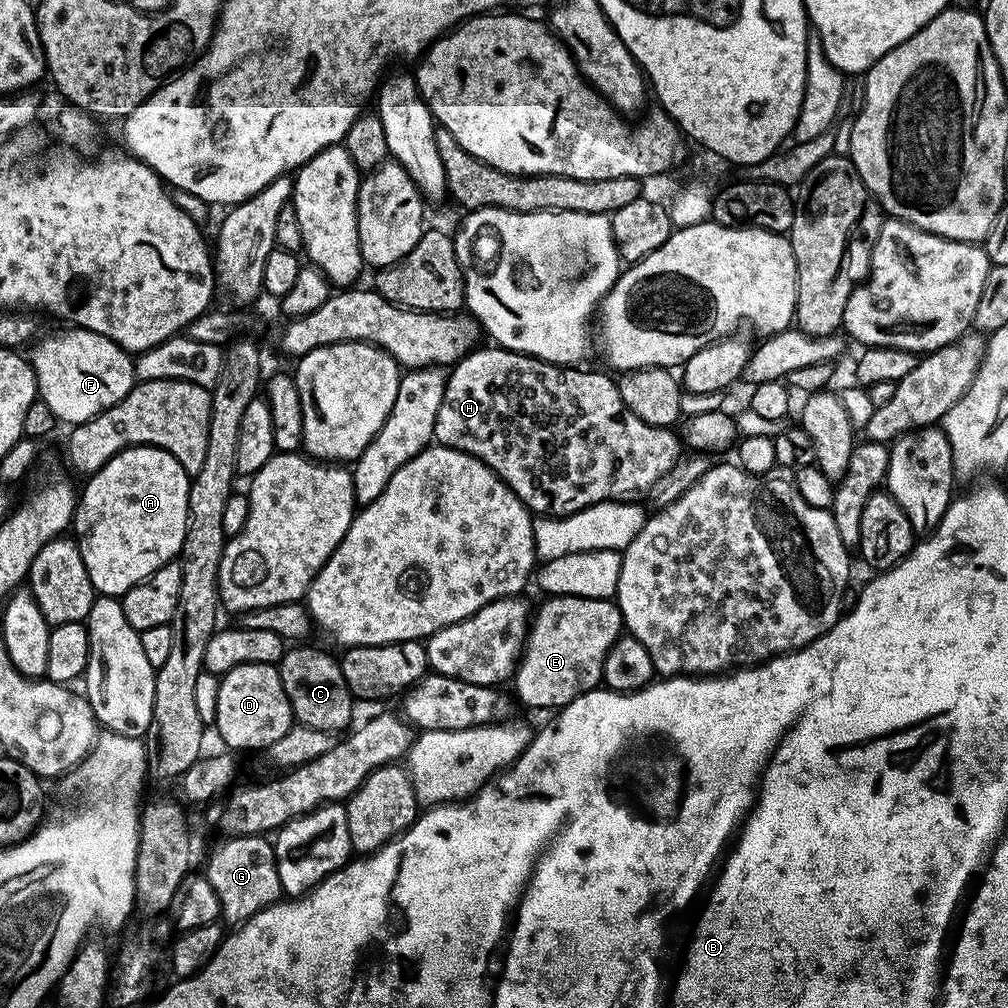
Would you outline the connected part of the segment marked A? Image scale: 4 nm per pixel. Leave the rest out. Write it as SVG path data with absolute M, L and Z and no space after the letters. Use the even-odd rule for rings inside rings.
M127 448L97 472L83 481L76 502L74 539L80 547L86 574L102 596L122 598L131 588L154 575L163 564L171 564L179 557L180 547L186 538L188 521L188 486L190 473L170 454L161 448Z

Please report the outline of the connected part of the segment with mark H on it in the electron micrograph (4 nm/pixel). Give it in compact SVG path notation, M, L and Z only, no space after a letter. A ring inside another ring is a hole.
M477 347L451 365L447 373L446 390L442 394L442 406L438 406L438 418L434 422L434 440L437 445L462 450L478 458L486 466L490 466L490 470L494 470L494 474L498 474L498 478L502 478L502 482L506 482L506 486L514 490L516 497L527 506L529 512L541 516L564 517L604 501L636 502L641 499L639 496L646 495L679 462L680 448L682 449L681 437L679 435L676 437L672 428L659 428L642 422L642 418L638 418L638 414L631 412L626 402L622 402L620 385L615 379L611 380L607 376L609 375L607 371L583 372L583 367L580 366L548 364L544 360L537 360L534 356L524 356L521 352L512 352L508 348L491 347L480 349Z

